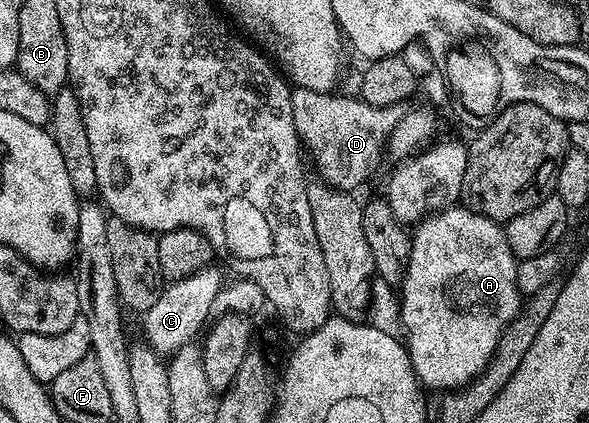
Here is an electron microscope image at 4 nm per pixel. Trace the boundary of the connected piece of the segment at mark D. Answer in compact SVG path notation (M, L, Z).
M294 87L291 91L291 114L295 118L295 130L302 145L313 148L313 154L321 170L320 175L332 183L335 188L342 188L352 193L381 164L381 155L386 155L387 141L395 130L397 123L407 113L405 104L391 106L371 106L366 100L353 96L337 96L333 92L320 92Z

